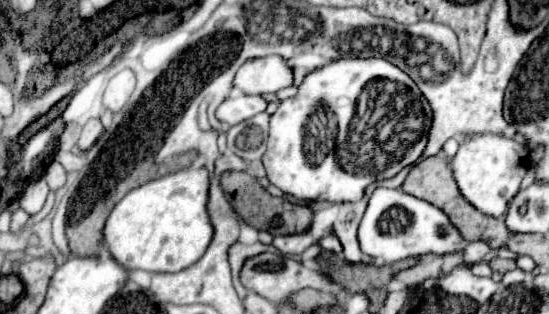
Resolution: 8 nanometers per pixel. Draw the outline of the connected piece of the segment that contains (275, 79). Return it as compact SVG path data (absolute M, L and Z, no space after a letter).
M263 56L247 60L235 74L233 86L245 94L269 94L293 84L291 70L281 56Z

